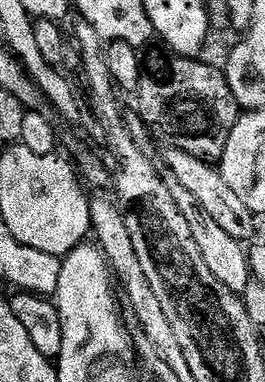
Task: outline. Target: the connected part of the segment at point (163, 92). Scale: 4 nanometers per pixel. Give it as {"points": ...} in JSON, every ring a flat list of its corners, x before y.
{"points":[[152,43,143,50,140,62,140,82,134,94,139,117,148,125,153,134,156,133,165,142,165,146,181,149,194,155,199,161,219,162,226,151,227,140,234,131,236,121,242,114,240,104,228,86,228,79,223,69,208,66,195,57,179,57,173,49,160,43]]}

